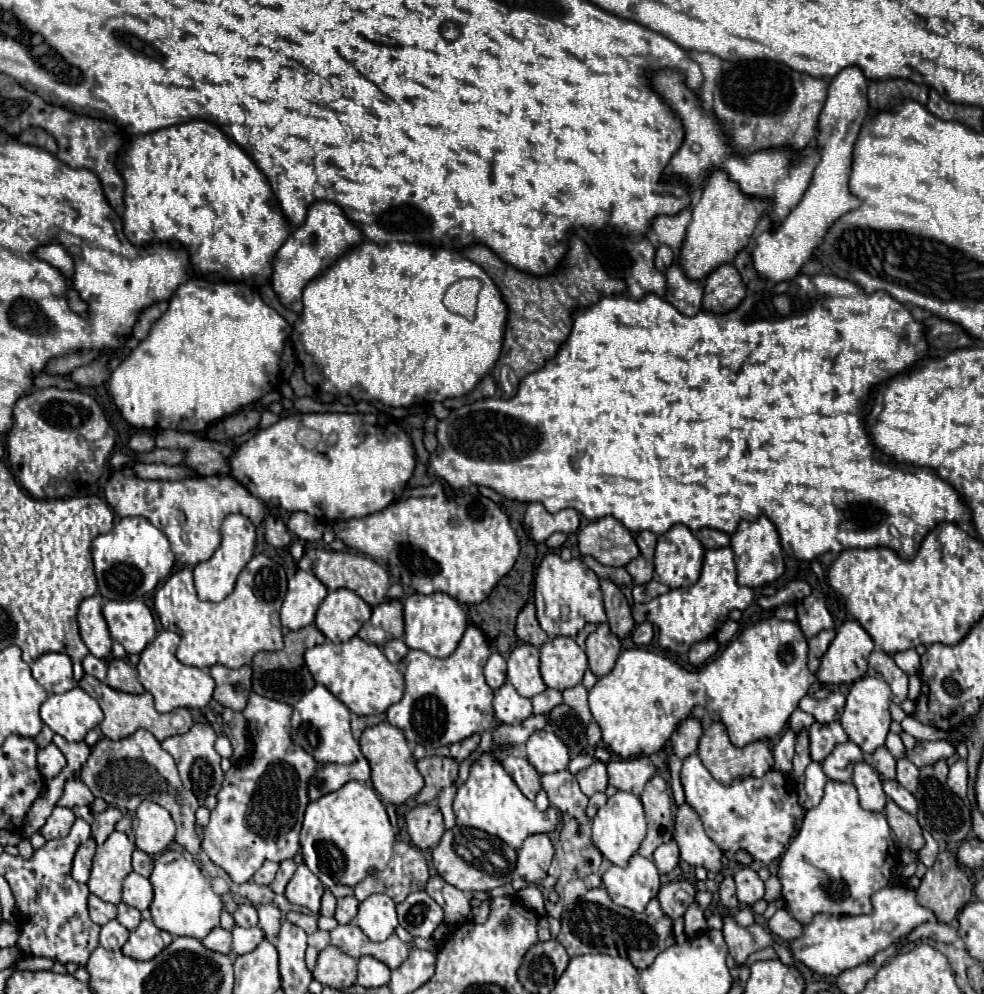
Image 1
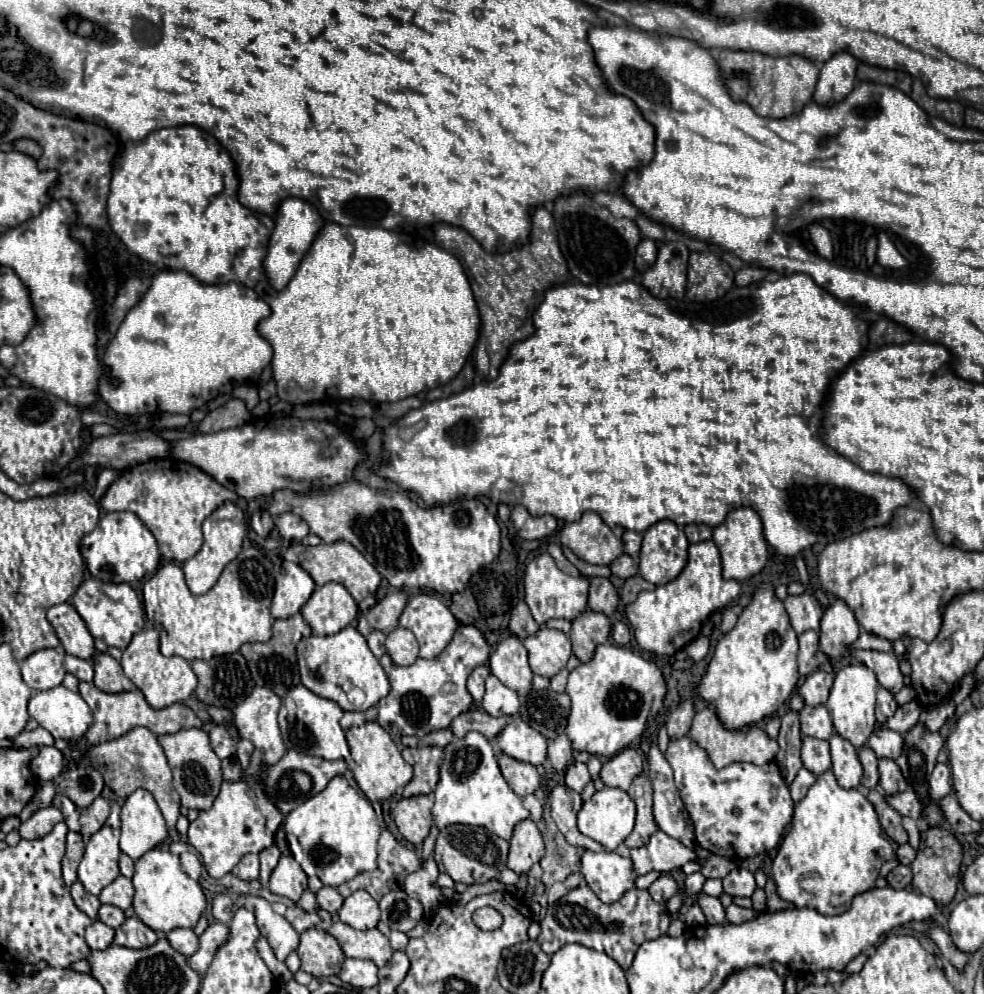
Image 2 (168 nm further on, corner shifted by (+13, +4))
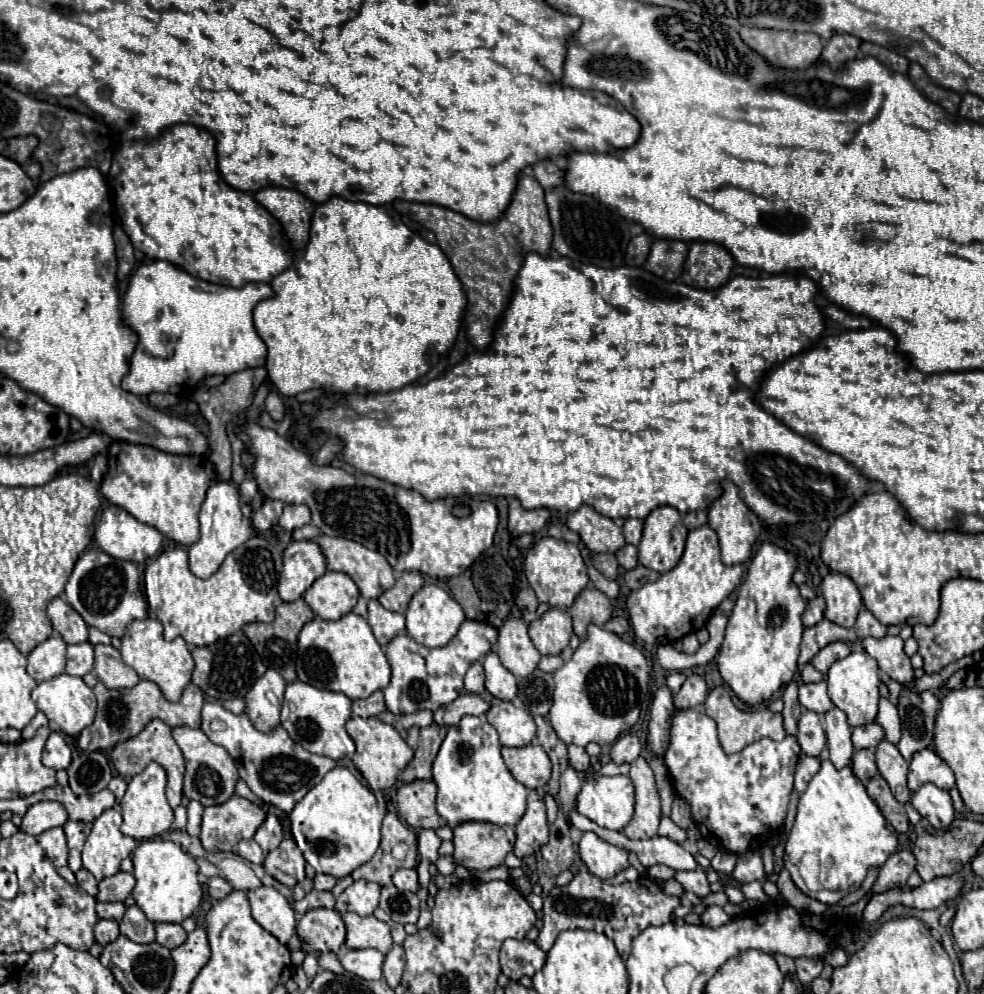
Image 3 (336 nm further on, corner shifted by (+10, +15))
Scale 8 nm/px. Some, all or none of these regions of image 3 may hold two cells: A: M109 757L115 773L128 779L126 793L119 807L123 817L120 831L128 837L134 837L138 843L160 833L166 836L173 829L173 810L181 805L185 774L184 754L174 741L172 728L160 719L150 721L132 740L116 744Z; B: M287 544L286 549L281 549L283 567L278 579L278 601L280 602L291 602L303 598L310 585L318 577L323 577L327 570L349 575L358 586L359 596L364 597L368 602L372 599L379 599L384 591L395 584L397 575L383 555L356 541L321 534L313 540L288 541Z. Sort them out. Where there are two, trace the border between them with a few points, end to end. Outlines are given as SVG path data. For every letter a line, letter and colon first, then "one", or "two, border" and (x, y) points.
A: two, border (128, 779), (151, 761), (155, 761), (166, 773), (164, 792), (168, 804), (173, 809)
B: two, border (313, 539), (326, 557), (327, 569)

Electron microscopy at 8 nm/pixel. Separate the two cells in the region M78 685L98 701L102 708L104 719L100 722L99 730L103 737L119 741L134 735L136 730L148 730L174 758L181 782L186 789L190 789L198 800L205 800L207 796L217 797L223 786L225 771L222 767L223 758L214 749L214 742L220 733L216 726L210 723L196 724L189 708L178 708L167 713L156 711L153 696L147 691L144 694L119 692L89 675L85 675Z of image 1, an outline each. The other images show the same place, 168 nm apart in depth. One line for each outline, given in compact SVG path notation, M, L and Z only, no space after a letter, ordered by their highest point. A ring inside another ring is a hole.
M85 675L78 685L79 688L85 690L88 695L98 701L98 705L104 713L104 719L100 722L99 730L103 737L112 741L126 739L126 737L134 735L136 730L144 729L151 732L158 741L162 742L166 738L186 734L195 724L189 708L178 708L167 713L156 711L153 696L150 695L150 692L145 691L144 694L119 692L119 690L113 690L103 681L89 675Z
M195 723L186 734L172 736L161 742L162 748L174 758L182 784L186 789L190 789L198 800L205 800L207 796L217 797L218 791L223 786L225 779L223 758L214 749L214 742L219 737L219 733L218 728L213 724Z

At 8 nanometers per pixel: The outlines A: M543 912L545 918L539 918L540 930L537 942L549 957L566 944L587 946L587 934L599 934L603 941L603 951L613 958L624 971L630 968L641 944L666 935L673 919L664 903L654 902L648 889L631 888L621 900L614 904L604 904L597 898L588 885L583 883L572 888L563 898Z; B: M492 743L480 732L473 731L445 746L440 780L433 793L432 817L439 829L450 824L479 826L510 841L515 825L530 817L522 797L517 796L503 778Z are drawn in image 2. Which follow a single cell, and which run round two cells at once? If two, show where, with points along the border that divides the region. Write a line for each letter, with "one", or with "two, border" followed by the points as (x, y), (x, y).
A: one
B: one

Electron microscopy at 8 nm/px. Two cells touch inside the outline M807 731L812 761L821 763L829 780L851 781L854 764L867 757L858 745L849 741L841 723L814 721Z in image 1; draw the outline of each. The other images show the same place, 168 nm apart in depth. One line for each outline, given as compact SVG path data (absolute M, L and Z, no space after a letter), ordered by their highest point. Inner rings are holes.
M814 721L807 729L810 739L810 754L813 762L821 763L830 755L836 744L849 741L848 735L839 721L823 724Z
M847 741L836 744L821 765L829 780L848 782L851 781L854 764L865 758L866 755L858 745Z

